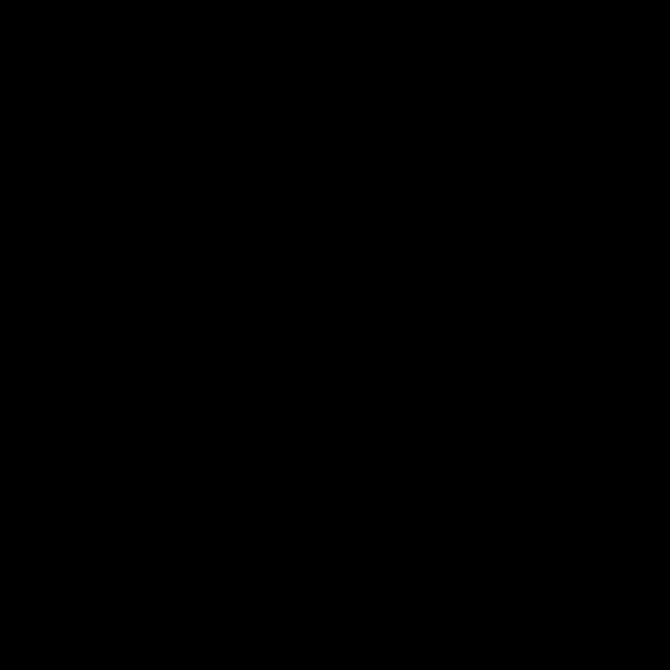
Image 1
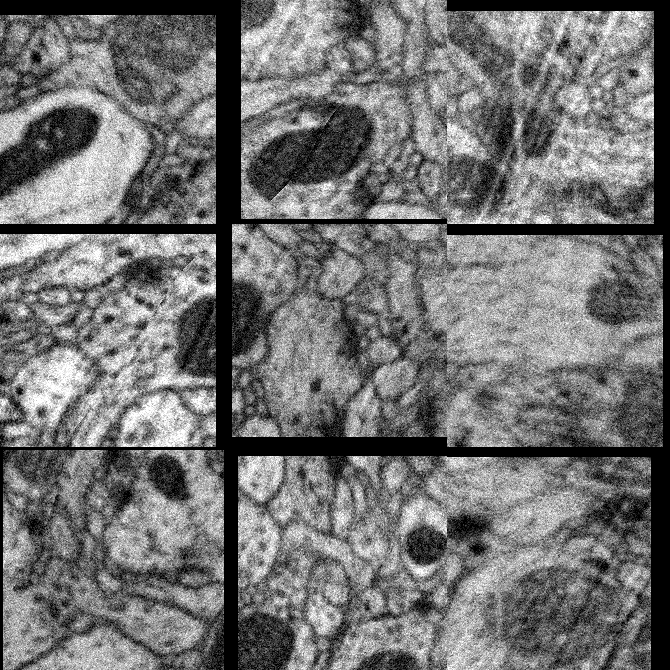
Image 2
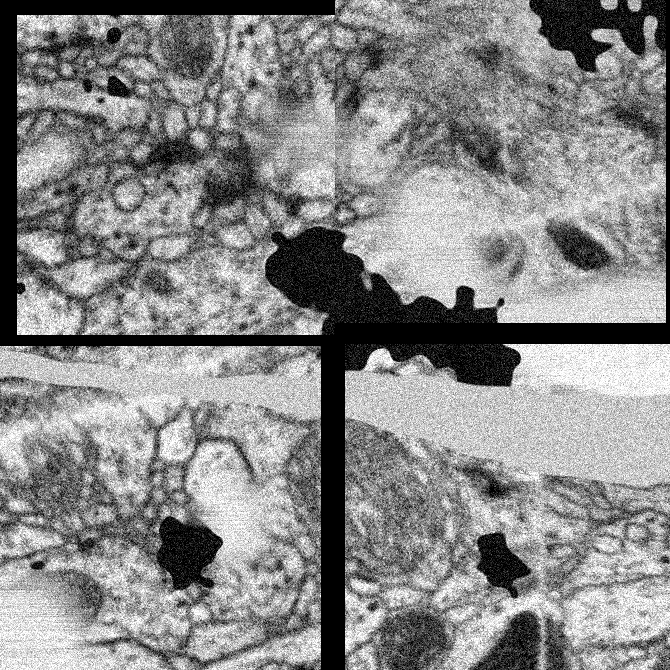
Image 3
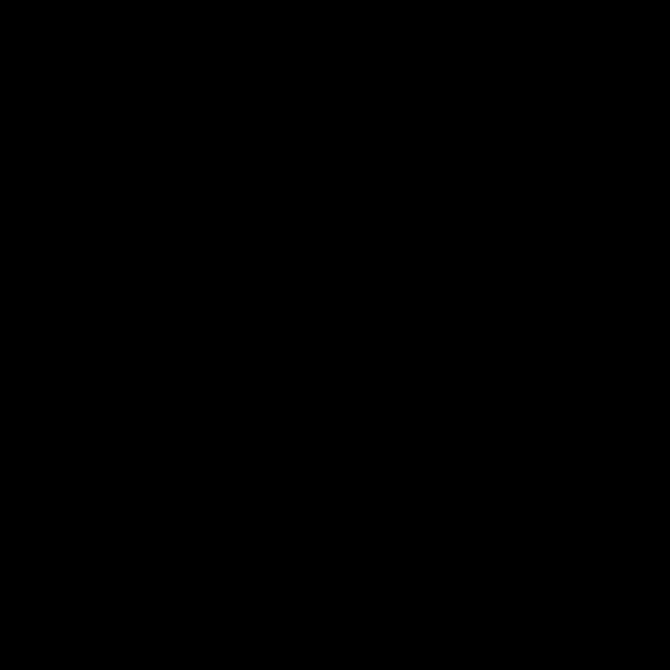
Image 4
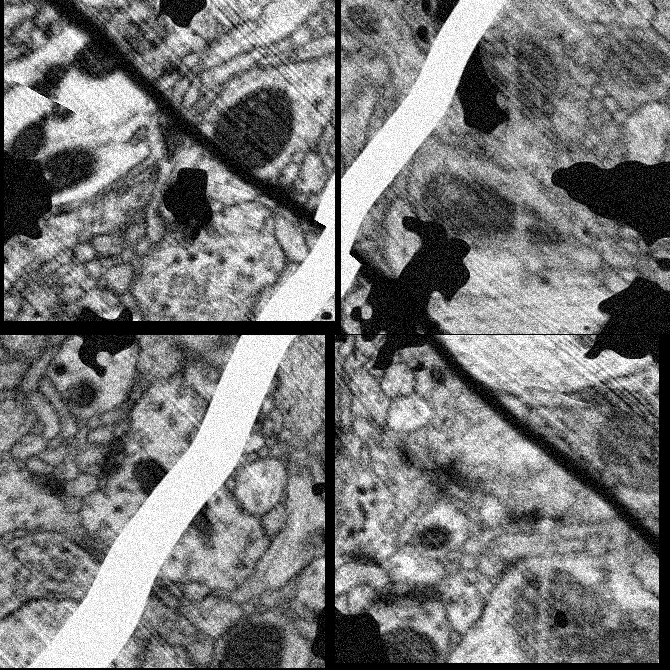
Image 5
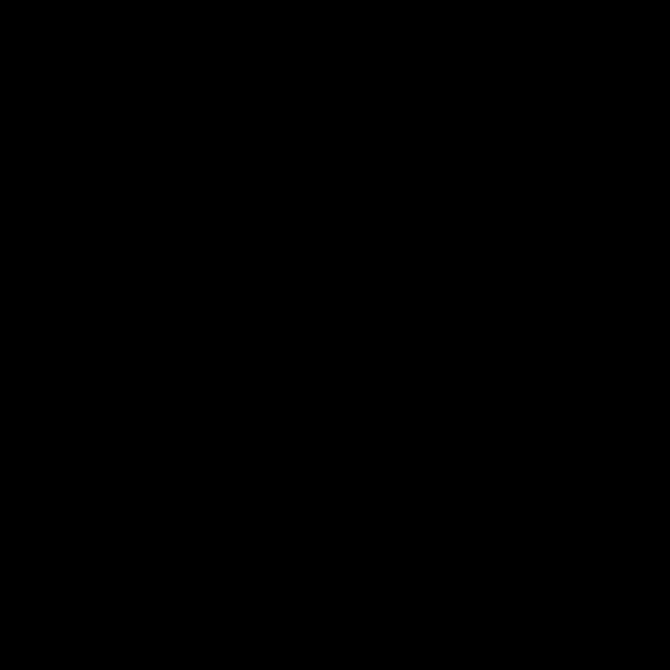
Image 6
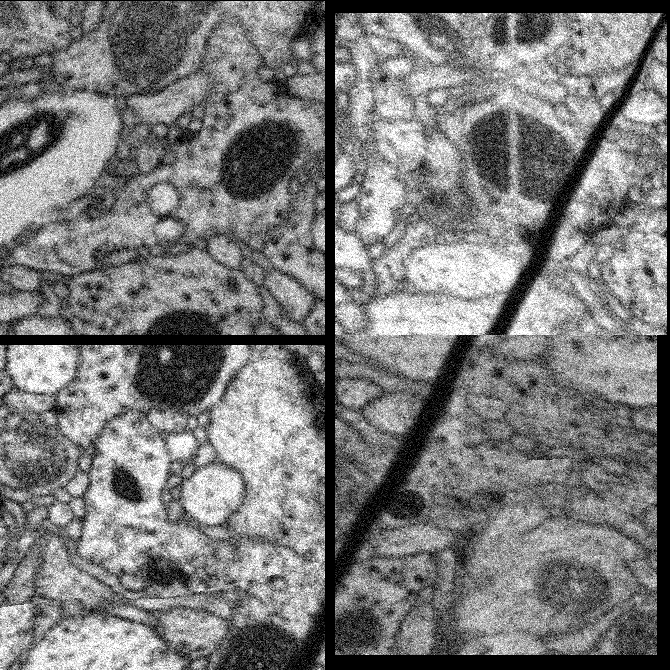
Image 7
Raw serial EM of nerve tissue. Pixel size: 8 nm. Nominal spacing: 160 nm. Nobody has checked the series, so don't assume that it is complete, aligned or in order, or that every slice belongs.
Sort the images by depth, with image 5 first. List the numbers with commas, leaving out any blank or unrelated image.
5, 2, 7, 3

